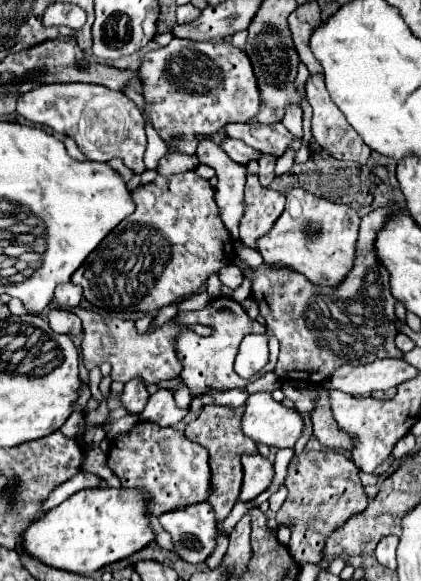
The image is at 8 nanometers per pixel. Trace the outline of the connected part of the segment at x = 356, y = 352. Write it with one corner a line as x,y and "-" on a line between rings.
384,207
376,209
370,215
362,217
360,221
360,233
358,233
358,243
356,243
356,259
354,267
338,283
338,287
318,287
312,285
304,275
298,275
298,271
290,271
288,267
266,267
264,263
256,269
246,267
244,277
252,281
252,297
256,299
260,307
260,315
266,319
266,329
270,335
274,335
280,341
280,355
276,363
276,377
282,381
290,383
306,383
306,385
320,385
324,383
338,367
342,365
366,365
376,359
384,357
402,357
404,353
398,351
394,339
398,335
396,327
396,315
394,315
394,305
396,299
390,295
388,287
388,271
380,267
376,261
374,253
374,235
380,231
382,221
386,215
390,215
394,209

